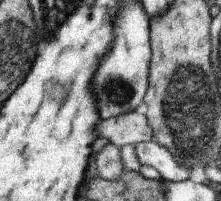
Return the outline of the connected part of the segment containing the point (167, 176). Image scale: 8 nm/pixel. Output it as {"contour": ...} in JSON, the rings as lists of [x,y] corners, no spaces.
{"contour":[[[153,140],[137,143],[134,151],[137,162],[155,168],[163,181],[182,181],[189,177],[190,170],[178,165],[166,148]]]}

